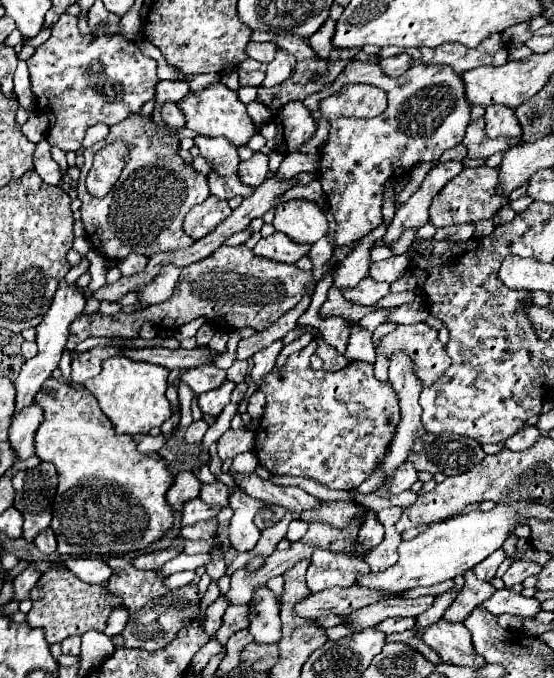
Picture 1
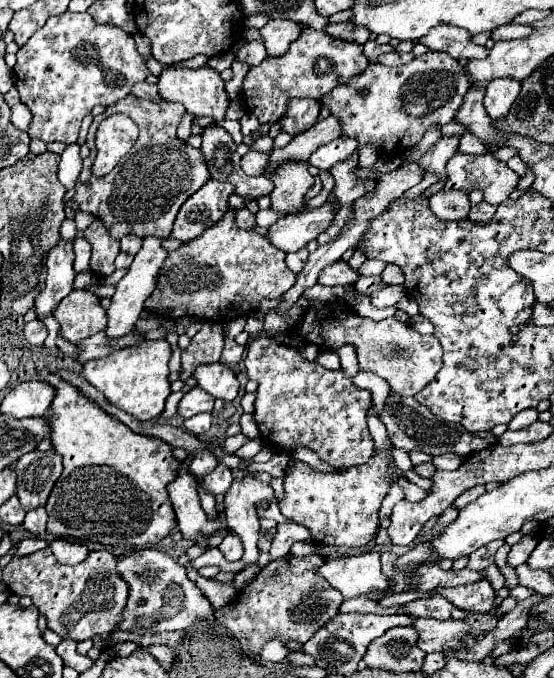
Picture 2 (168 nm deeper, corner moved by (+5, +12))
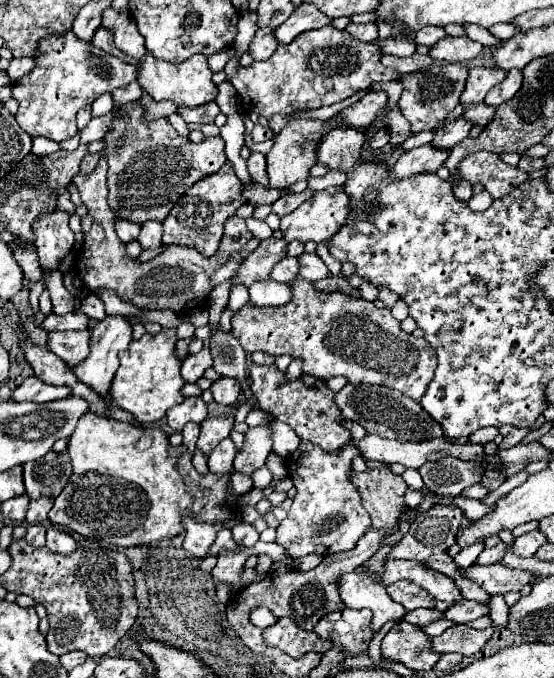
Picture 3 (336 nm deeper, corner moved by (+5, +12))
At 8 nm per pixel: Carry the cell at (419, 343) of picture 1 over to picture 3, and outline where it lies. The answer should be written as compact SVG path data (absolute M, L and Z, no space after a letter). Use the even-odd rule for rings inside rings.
M296 276L296 280L290 282L290 288L292 298L282 306L258 308L252 302L246 302L232 316L232 332L236 334L246 352L260 350L270 356L288 354L292 358L300 358L304 362L302 374L320 380L344 376L352 384L368 382L400 390L404 396L412 400L420 400L424 396L436 370L434 348L424 338L414 338L412 334L406 334L400 328L400 322L390 314L390 308L378 310L372 302L366 302L362 298L350 298L340 292L318 292L308 280L300 280L300 276Z

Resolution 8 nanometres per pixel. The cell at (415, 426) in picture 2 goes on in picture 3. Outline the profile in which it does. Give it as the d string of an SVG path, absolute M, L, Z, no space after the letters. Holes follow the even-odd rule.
M346 384L334 396L334 404L338 406L340 414L346 420L354 420L354 422L362 424L366 432L380 434L384 438L394 438L394 440L402 440L402 442L420 442L426 438L444 436L440 424L436 424L436 420L432 420L432 416L428 416L428 412L424 412L424 408L416 400L402 396L402 392L396 392L386 386Z

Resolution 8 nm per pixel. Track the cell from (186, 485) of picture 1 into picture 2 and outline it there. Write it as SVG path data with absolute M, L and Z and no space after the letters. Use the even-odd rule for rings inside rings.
M184 464L176 480L168 484L168 496L178 518L178 528L184 534L184 538L190 540L196 540L196 534L200 532L212 536L220 528L218 520L210 522L208 516L204 514L196 488L198 488L198 480L196 476L190 474L190 470Z

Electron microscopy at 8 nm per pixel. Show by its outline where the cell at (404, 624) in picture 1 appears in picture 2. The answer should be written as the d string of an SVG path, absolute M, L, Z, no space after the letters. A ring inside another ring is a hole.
M432 594L430 598L420 598L420 600L412 600L404 606L398 606L402 608L406 614L410 616L426 616L426 618L436 618L436 620L448 620L448 618L454 618L454 620L462 620L466 616L464 610L456 608L452 602L448 602L444 596L440 594Z

